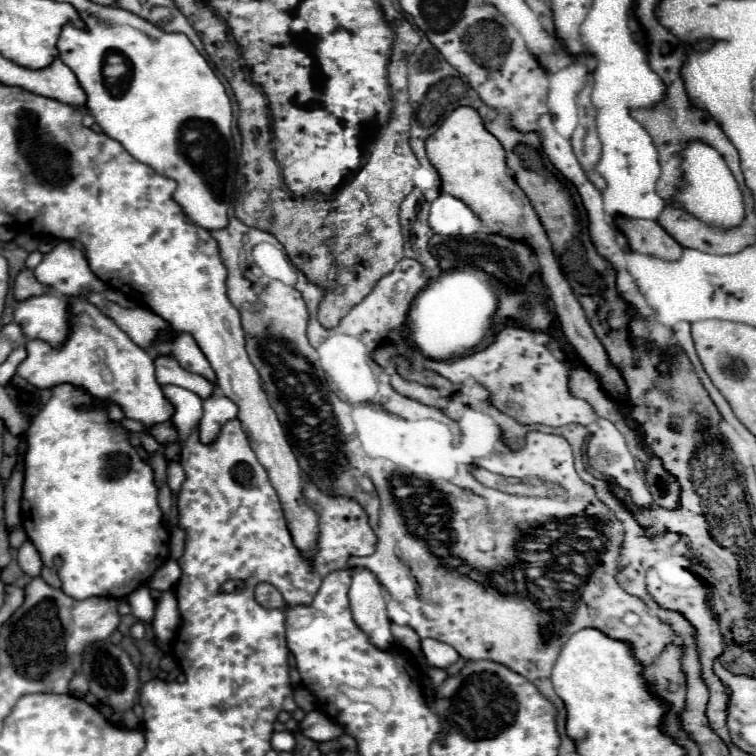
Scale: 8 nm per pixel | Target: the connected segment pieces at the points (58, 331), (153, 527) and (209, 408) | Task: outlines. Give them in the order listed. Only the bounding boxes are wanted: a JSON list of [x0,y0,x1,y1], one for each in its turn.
[[13,294,67,346],[21,384,167,600],[199,394,237,444]]

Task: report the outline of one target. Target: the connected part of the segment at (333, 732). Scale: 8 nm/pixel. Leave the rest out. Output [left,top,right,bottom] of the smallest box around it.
[297,712,343,742]

